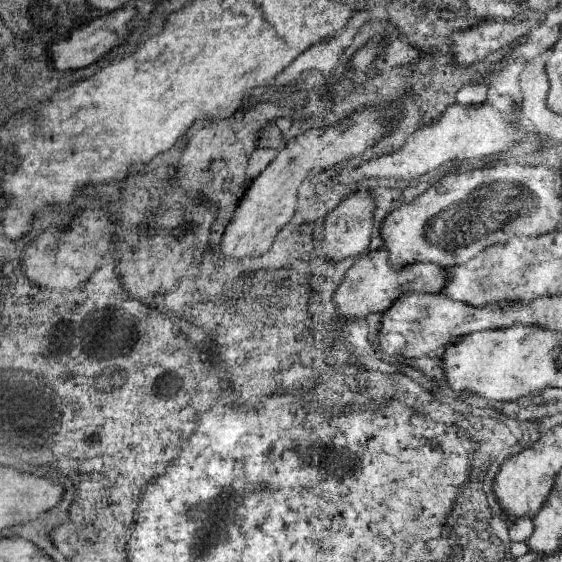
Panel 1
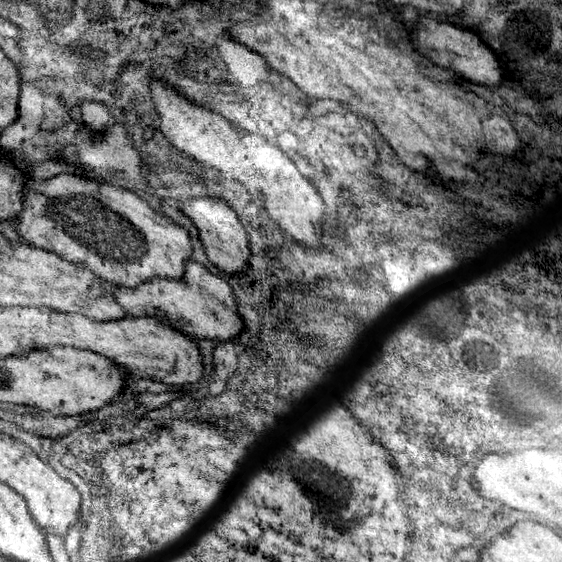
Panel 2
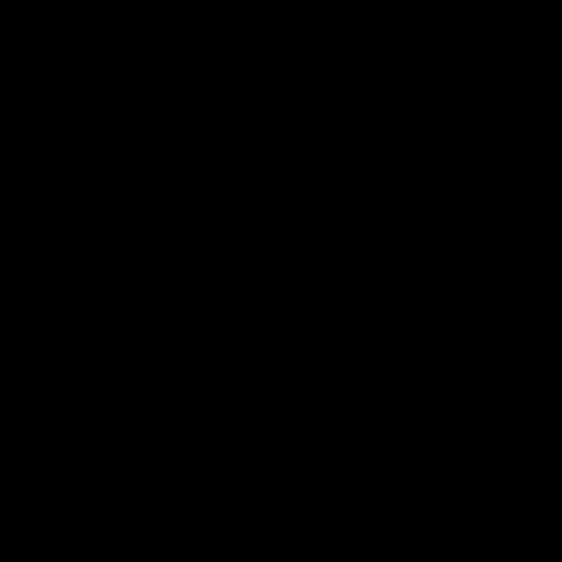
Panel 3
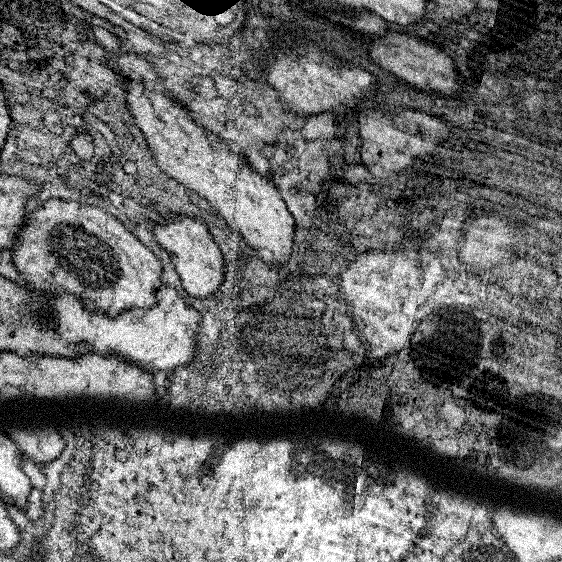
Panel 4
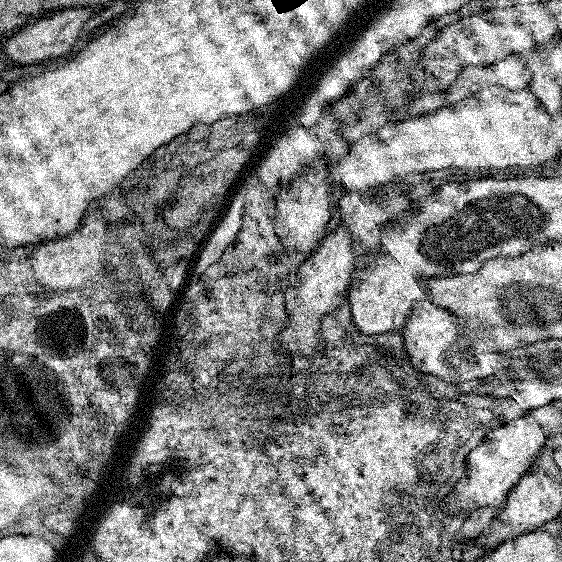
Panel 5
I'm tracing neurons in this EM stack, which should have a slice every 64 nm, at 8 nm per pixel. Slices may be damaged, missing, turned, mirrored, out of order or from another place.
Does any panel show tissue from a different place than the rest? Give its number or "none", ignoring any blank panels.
none

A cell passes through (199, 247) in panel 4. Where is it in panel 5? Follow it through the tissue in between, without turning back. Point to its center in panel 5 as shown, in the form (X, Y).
(301, 210)

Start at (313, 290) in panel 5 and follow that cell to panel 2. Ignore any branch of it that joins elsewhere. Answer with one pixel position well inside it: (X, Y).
(204, 306)

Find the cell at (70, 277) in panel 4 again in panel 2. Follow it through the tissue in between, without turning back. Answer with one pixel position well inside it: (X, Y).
(111, 231)

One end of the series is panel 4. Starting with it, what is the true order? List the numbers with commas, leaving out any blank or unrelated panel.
4, 2, 1, 5

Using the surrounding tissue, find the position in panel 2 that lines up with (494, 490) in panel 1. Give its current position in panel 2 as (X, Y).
(87, 515)

